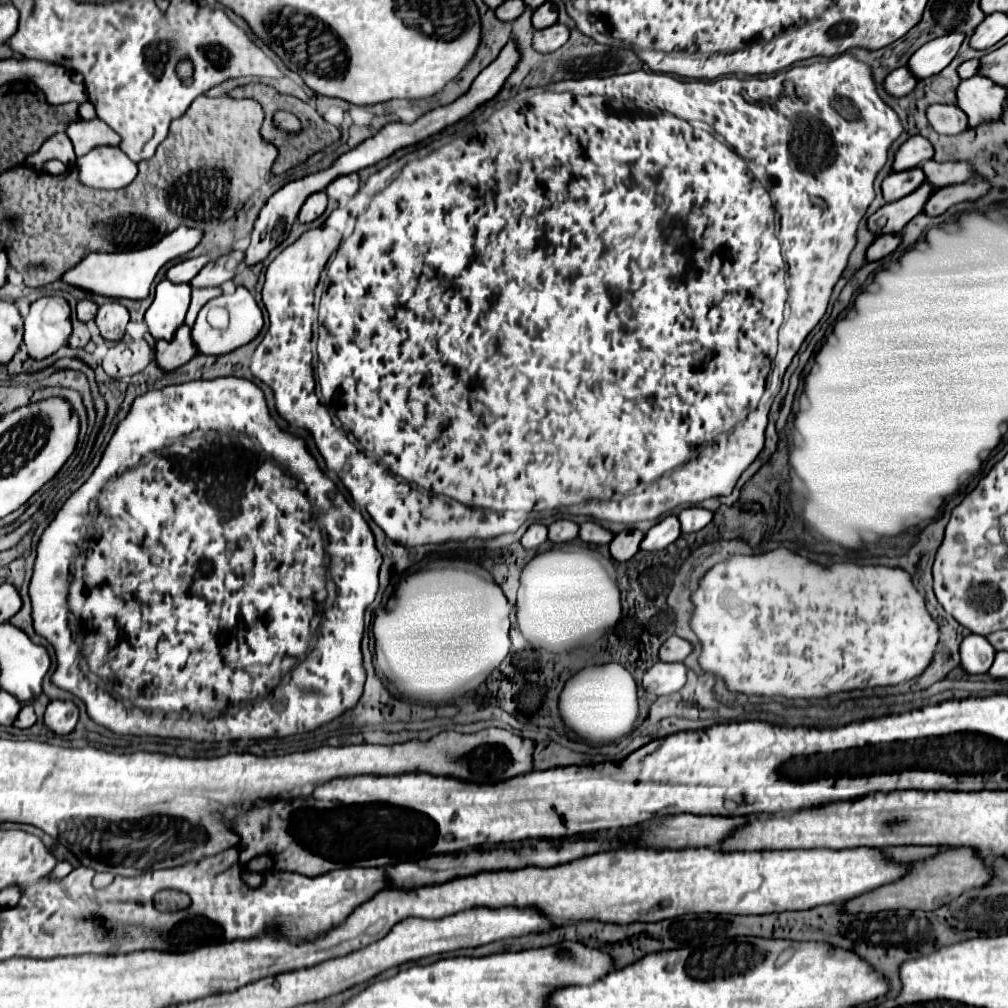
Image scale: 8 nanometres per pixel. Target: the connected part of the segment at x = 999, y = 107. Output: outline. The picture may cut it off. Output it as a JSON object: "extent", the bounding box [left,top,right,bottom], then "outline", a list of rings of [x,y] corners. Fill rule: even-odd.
{"extent":[955,76,1007,128],"outline":[[[973,76],[957,86],[955,96],[955,106],[965,112],[969,128],[977,128],[985,122],[995,122],[1001,118],[1007,90],[991,84],[991,80],[985,80],[983,76]]]}

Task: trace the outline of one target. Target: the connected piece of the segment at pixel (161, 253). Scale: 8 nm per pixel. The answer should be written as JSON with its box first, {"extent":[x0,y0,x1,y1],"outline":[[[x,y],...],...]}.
{"extent":[61,226,203,300],"outline":[[[179,226],[167,236],[163,236],[157,244],[141,248],[141,250],[131,250],[131,252],[117,252],[117,254],[89,254],[83,258],[77,266],[67,270],[61,280],[69,286],[81,288],[91,294],[99,294],[105,298],[129,298],[129,300],[143,300],[149,296],[149,286],[159,272],[163,264],[169,260],[181,258],[187,252],[191,252],[203,238],[203,232],[197,228],[187,228]]]}

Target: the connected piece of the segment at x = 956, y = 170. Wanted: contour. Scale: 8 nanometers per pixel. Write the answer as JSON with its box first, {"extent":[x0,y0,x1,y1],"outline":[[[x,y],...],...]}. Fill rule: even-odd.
{"extent":[921,160,969,190],"outline":[[[929,160],[921,164],[921,170],[925,172],[925,182],[935,190],[969,180],[969,168],[965,168],[965,164],[937,164],[935,160]]]}

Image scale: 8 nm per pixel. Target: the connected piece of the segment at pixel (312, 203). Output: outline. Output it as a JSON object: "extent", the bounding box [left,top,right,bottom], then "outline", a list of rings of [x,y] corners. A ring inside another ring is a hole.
{"extent":[299,192,327,224],"outline":[[[325,192],[311,194],[299,212],[299,222],[303,222],[303,224],[313,222],[315,218],[319,218],[325,212],[325,208],[327,208],[327,194]]]}

